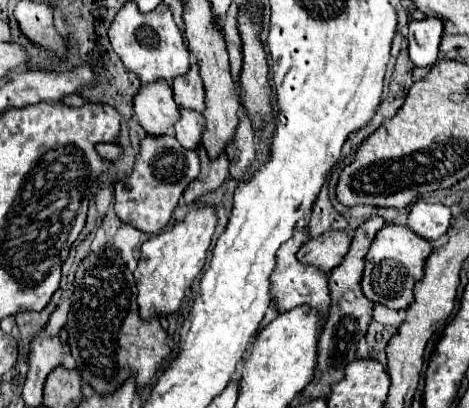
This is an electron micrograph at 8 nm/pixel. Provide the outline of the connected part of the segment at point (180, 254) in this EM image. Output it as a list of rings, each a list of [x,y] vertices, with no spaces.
[[[200,208],[192,210],[182,222],[174,224],[170,230],[156,234],[142,244],[142,254],[138,260],[138,268],[134,272],[142,320],[144,318],[150,320],[152,316],[158,318],[168,316],[180,308],[186,290],[192,286],[194,278],[202,272],[206,264],[206,252],[214,228],[216,228],[216,212],[212,208]]]

